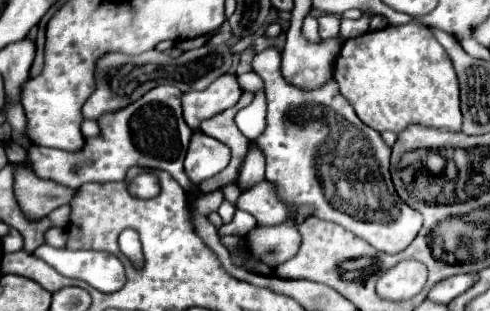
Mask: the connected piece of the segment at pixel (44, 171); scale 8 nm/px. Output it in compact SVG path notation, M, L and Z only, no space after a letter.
M162 84L146 92L136 102L106 112L98 118L100 134L94 138L88 138L82 152L64 152L56 148L44 148L44 146L30 146L28 148L28 162L40 178L60 182L70 188L80 188L88 182L114 182L122 180L132 166L142 168L154 168L154 170L166 170L174 180L178 180L180 186L188 186L188 192L196 194L196 186L188 182L184 174L184 156L186 146L190 142L192 130L182 118L182 106L180 106L182 92L170 84Z

